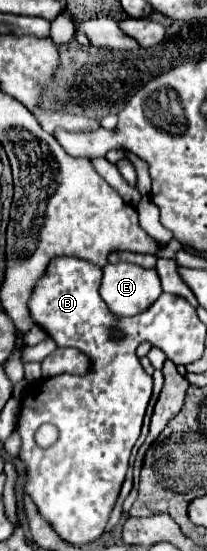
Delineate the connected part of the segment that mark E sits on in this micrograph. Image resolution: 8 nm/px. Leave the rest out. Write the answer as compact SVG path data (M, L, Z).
M116 263L116 265L104 267L100 297L106 301L110 313L116 317L128 317L128 315L136 315L136 313L144 311L160 297L160 293L162 293L162 287L160 287L156 269L144 269L144 267L132 265L132 263Z

